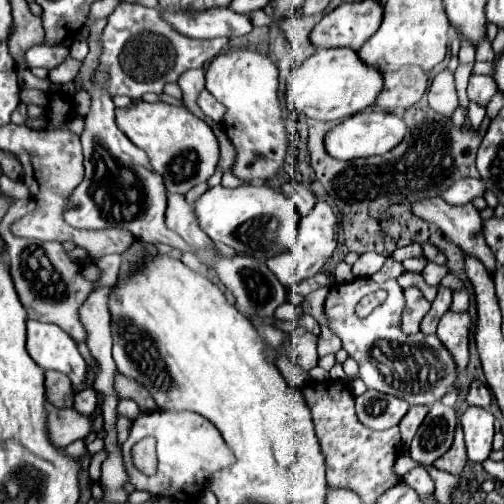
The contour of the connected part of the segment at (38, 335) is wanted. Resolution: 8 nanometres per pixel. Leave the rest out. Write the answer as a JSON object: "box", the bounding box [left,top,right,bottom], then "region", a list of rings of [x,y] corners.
{"box":[27,322,87,386],"region":[[[27,322],[27,352],[43,370],[57,370],[71,378],[75,386],[81,386],[87,376],[87,364],[77,350],[75,340],[45,322]]]}

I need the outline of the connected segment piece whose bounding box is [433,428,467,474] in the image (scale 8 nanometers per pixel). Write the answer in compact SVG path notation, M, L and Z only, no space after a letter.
M457 428L451 450L445 456L441 456L433 466L437 470L445 470L449 474L461 474L465 464L467 464L467 454L465 454L465 444L463 444L463 432L461 432L461 428Z

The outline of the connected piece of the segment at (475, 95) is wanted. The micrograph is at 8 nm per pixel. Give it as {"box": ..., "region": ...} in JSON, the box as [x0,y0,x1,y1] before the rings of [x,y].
{"box":[467,74,497,106],"region":[[[471,74],[469,86],[467,86],[467,96],[469,96],[471,102],[487,106],[495,92],[497,92],[497,84],[495,84],[493,76],[475,76],[475,74]]]}

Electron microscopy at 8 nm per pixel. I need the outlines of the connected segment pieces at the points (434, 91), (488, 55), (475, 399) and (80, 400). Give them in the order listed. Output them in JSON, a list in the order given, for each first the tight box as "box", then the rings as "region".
[{"box":[429,70,459,118],"region":[[[443,70],[433,78],[429,88],[429,106],[443,118],[451,118],[453,112],[457,110],[459,102],[457,102],[453,74],[449,70]]]},{"box":[477,38,495,62],"region":[[[483,38],[477,46],[477,62],[495,62],[495,52],[491,48],[491,40]]]},{"box":[467,380,491,408],"region":[[[473,380],[471,386],[469,386],[469,392],[467,392],[467,404],[469,406],[489,408],[489,404],[491,404],[491,392],[489,392],[489,388],[483,382]]]},{"box":[75,390,97,414],"region":[[[81,390],[81,392],[77,392],[75,408],[85,412],[85,414],[93,414],[95,404],[97,404],[97,396],[95,394],[97,394],[95,390]]]}]

